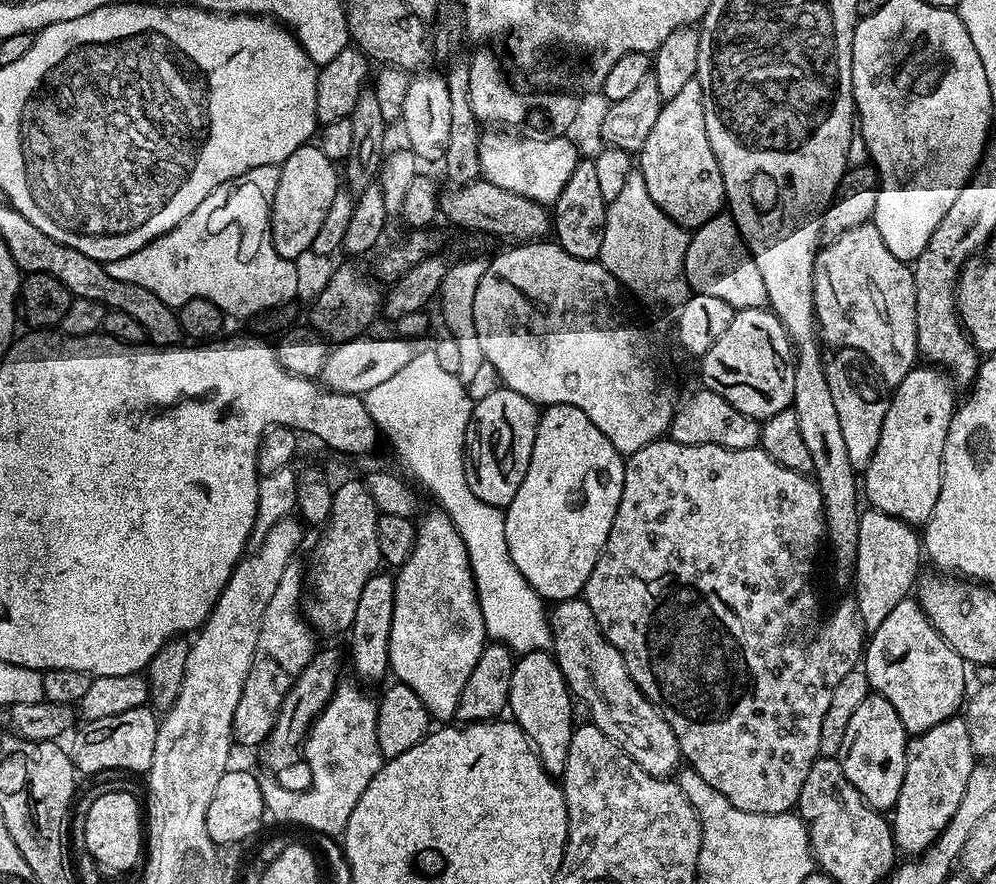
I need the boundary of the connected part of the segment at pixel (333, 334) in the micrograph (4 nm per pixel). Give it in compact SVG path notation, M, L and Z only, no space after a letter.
M344 264L328 280L328 285L316 296L312 304L311 327L333 345L344 344L348 340L357 340L365 335L368 328L382 312L382 292L376 289L377 281L367 276L360 268Z

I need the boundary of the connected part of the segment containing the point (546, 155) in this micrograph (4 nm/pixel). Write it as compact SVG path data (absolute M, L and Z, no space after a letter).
M488 130L480 137L478 158L480 174L494 186L510 190L510 194L522 194L545 206L555 205L558 194L566 190L574 166L582 159L567 135L549 135L548 140L535 140L532 136L511 136L508 130Z

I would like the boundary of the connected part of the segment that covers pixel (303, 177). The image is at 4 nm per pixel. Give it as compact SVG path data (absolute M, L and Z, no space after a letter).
M312 142L290 152L279 170L278 190L274 190L272 199L272 241L282 258L299 261L300 255L311 249L334 202L334 194L341 191L342 176L333 160Z

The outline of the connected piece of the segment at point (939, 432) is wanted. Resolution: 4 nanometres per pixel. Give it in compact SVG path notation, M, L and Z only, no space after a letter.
M917 366L910 370L910 374L906 374L906 378L902 378L900 384L891 389L892 401L889 399L884 409L882 434L878 438L874 458L870 458L867 467L862 470L862 496L869 500L867 503L871 507L913 526L928 523L942 486L946 434L952 421L952 413L958 407L958 399L952 393L952 388L954 389L954 381L943 368Z

